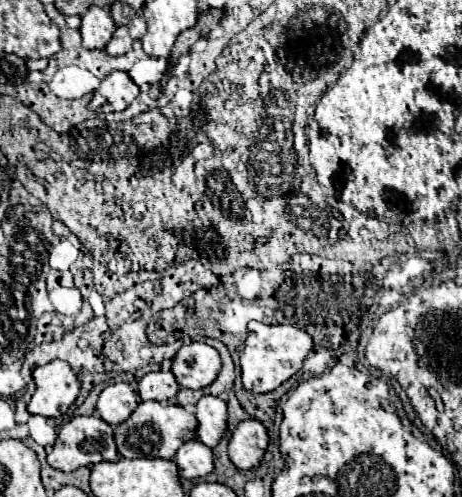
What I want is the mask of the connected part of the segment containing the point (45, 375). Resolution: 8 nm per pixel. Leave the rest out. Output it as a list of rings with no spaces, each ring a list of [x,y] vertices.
[[[51,361],[33,369],[35,393],[27,411],[41,417],[61,417],[77,399],[81,383],[65,361]]]

